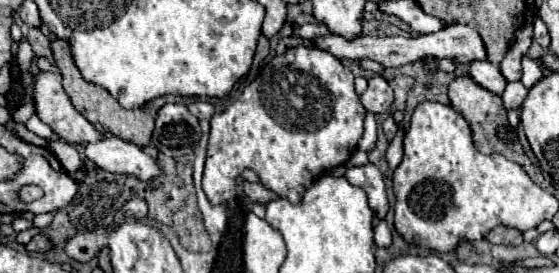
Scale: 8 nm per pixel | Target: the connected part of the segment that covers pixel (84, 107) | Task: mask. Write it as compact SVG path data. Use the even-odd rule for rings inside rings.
M52 40L52 52L54 52L54 62L56 66L60 68L62 72L62 86L66 90L66 94L70 96L70 102L74 104L74 108L86 118L90 120L96 130L100 130L102 134L112 134L112 136L118 136L122 140L128 140L128 142L134 142L136 146L148 146L150 142L150 136L152 136L152 130L154 130L154 120L156 120L156 114L160 110L160 106L164 104L162 98L158 100L152 100L150 102L150 112L144 110L144 108L136 108L136 110L126 110L122 108L104 88L92 84L92 82L86 82L80 74L80 70L76 68L74 60L72 60L72 54L70 54L70 46L66 40Z

